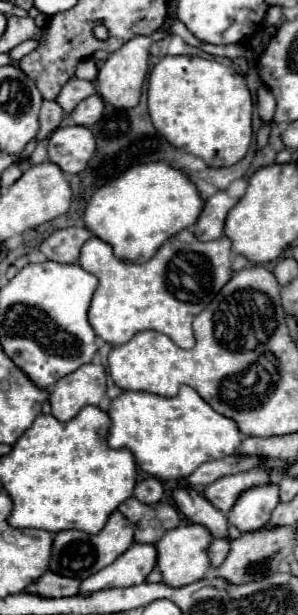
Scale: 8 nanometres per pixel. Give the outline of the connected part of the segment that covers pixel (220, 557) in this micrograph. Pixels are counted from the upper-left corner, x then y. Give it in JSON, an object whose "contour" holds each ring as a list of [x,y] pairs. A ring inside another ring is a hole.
{"contour":[[[213,539],[211,545],[209,545],[209,559],[211,559],[211,565],[217,569],[221,567],[221,563],[225,561],[225,557],[229,555],[229,541],[227,539]]]}

